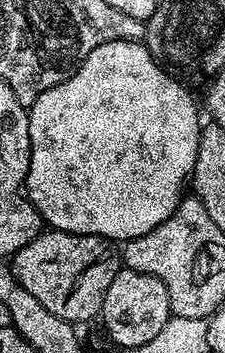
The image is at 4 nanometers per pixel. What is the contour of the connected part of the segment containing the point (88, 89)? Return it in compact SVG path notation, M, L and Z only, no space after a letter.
M113 41L112 43L104 43L100 47L96 47L92 51L92 55L88 55L88 59L84 59L84 63L73 73L67 81L62 81L56 87L52 87L48 91L44 91L34 100L33 105L29 106L30 122L28 123L28 135L30 136L30 162L28 163L28 171L26 172L26 180L24 182L24 193L28 198L38 216L50 229L59 229L62 232L83 233L86 236L100 236L109 239L111 242L125 243L131 241L133 237L144 235L148 231L152 231L152 227L156 227L160 223L164 223L164 219L168 219L178 210L178 204L181 203L184 196L184 190L187 188L188 182L191 180L194 164L196 163L196 151L198 150L198 137L202 133L202 125L198 121L198 109L200 113L200 105L194 102L194 97L177 81L179 78L173 72L167 71L163 66L151 55L150 50L146 48L142 41Z

